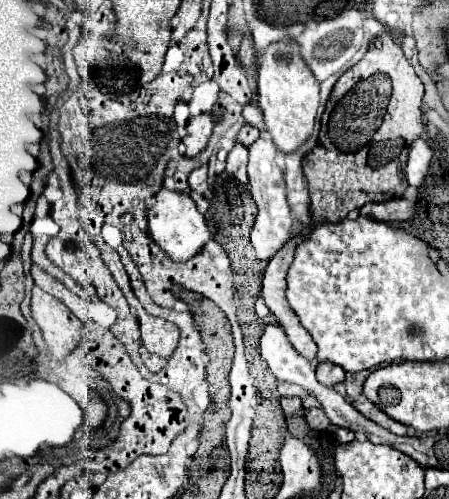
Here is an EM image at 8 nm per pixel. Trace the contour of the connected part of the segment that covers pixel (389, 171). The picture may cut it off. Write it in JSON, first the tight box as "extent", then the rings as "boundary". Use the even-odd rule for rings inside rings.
{"extent":[302,132,408,226],"boundary":[[[320,132],[320,140],[314,146],[314,150],[310,150],[304,160],[302,160],[302,168],[308,180],[308,190],[310,190],[310,216],[312,216],[312,226],[318,226],[322,222],[342,222],[352,210],[362,208],[368,202],[386,202],[386,200],[394,200],[400,198],[406,190],[406,176],[404,176],[404,166],[406,166],[406,156],[408,150],[404,148],[404,152],[394,158],[392,162],[378,166],[378,168],[370,168],[368,166],[368,148],[364,148],[364,144],[360,144],[360,140],[364,140],[364,136],[368,136],[368,132],[360,132],[360,136],[352,136],[352,140],[356,140],[356,144],[352,144],[352,148],[336,148],[336,144],[332,144],[332,140],[328,140],[328,136],[324,136],[324,132]],[[398,178],[404,180],[402,186],[388,186],[386,180]]]}

